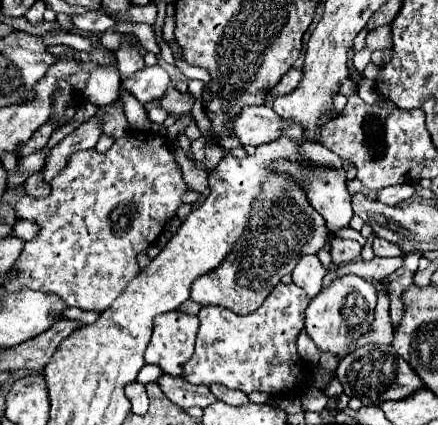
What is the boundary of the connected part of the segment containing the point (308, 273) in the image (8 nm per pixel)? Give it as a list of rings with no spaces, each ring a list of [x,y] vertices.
[[[302,255],[298,265],[292,271],[292,281],[302,287],[308,297],[316,297],[322,289],[322,279],[328,271],[322,267],[320,259],[316,255]]]

